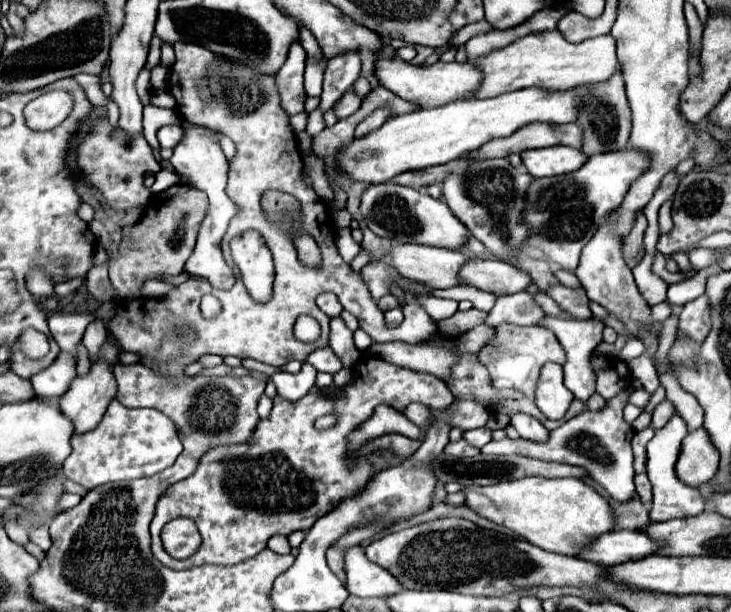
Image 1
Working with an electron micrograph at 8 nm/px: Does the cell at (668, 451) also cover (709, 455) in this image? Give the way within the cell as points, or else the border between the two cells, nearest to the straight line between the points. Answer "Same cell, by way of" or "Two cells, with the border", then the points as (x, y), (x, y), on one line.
Two cells, with the border (689, 431), (688, 435), (682, 440), (678, 461), (675, 465), (675, 471), (678, 480), (681, 480), (684, 484), (687, 484), (688, 486), (699, 488)

